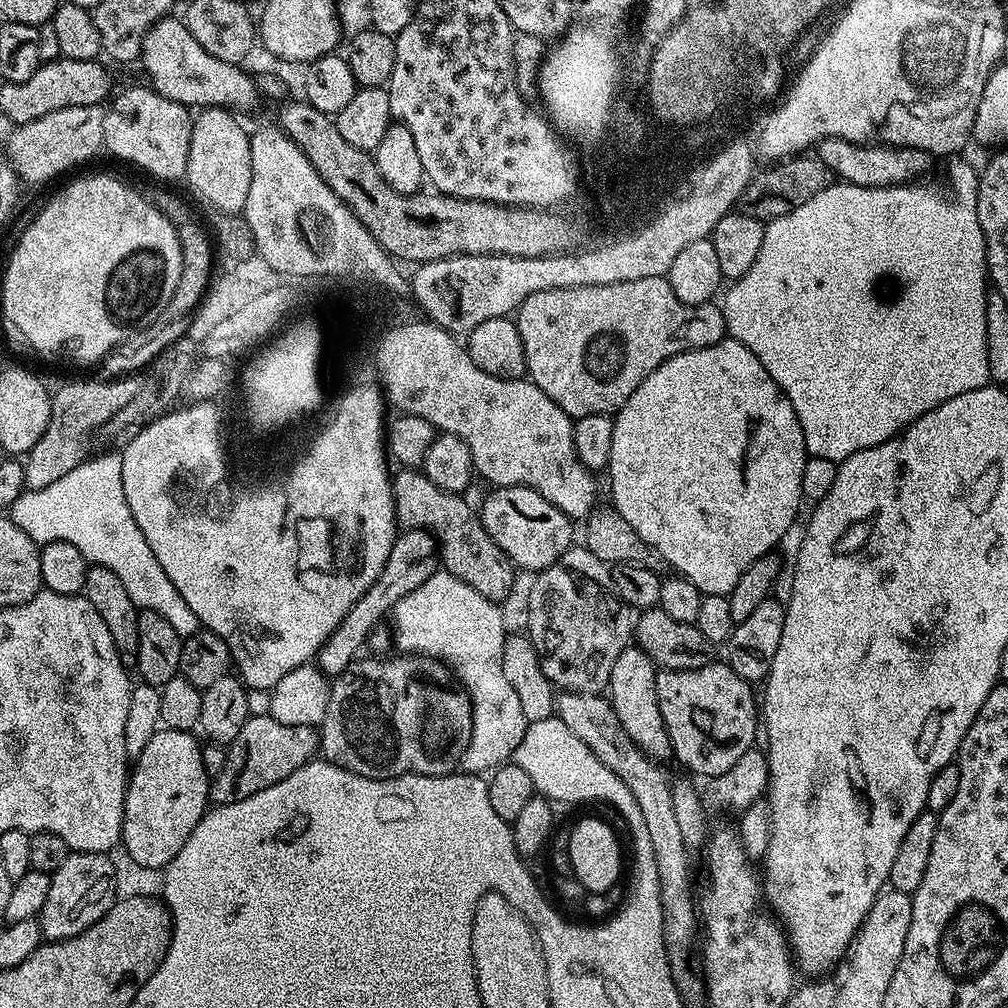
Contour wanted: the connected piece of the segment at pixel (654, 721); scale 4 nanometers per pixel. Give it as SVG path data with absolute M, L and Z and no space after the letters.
M635 644L624 647L615 659L611 676L608 679L608 698L612 708L618 714L618 722L622 722L622 730L630 734L630 738L641 750L657 762L664 762L672 756L670 734L666 730L666 722L662 722L661 710L657 698L657 668L652 659Z

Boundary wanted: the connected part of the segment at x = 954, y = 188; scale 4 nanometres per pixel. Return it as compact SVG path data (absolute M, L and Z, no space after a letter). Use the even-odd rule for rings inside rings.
M956 158L949 163L953 164L948 168L948 185L945 188L939 188L936 184L924 184L928 182L913 182L898 186L886 186L885 188L863 188L853 184L833 182L829 188L822 190L822 194L814 194L814 198L810 198L810 202L802 202L802 206L798 206L790 214L782 214L782 218L774 218L765 223L762 250L758 254L754 266L750 266L750 270L746 270L746 274L742 274L742 278L731 281L729 288L732 289L728 293L726 293L727 291L723 293L725 296L724 300L722 299L722 307L727 335L740 344L746 345L754 354L754 358L758 358L758 362L762 362L762 366L766 366L766 374L770 374L770 378L774 378L774 382L778 382L780 389L788 395L794 406L794 414L798 414L800 419L802 434L804 435L804 448L809 456L830 458L837 462L850 458L850 454L858 454L858 450L866 450L870 446L878 446L882 442L893 440L909 424L913 424L918 418L922 418L922 414L942 406L942 402L946 402L950 398L958 398L958 394L966 394L966 390L978 390L989 383L990 377L986 362L986 302L990 291L990 277L988 275L988 247L984 241L982 226L978 222L978 210L976 209L978 206L976 195L978 194L980 178L975 167L972 169L966 161L960 159L964 158Z

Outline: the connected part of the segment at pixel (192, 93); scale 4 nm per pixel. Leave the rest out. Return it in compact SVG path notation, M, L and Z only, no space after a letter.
M175 16L158 21L143 39L140 64L149 78L149 85L163 97L187 108L225 107L246 110L260 100L254 79L237 64L222 62L199 46L184 22Z

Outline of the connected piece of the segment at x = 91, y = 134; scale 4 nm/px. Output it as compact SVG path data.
M99 104L70 106L66 110L54 110L54 114L46 114L29 124L13 127L6 149L8 163L25 185L44 184L86 163L96 151L104 148L104 113L105 109Z

